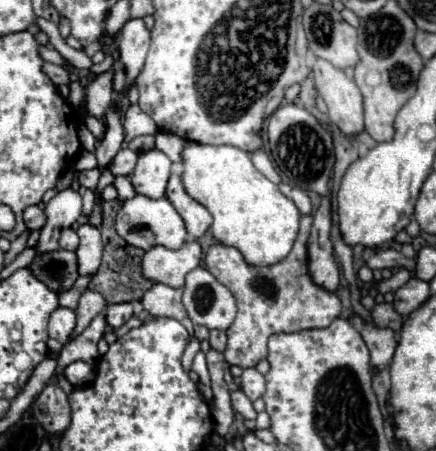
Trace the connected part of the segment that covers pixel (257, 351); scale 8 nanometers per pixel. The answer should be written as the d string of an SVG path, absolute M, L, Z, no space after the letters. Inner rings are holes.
M312 214L302 216L298 238L290 250L290 256L272 266L250 266L244 262L242 254L224 244L212 244L206 252L206 270L224 284L238 302L238 314L228 328L228 346L224 358L228 364L240 368L252 368L268 354L268 338L278 332L302 332L310 328L326 328L334 318L340 316L342 302L334 292L326 292L316 286L308 274L306 240L312 226ZM290 266L290 272L288 272Z

